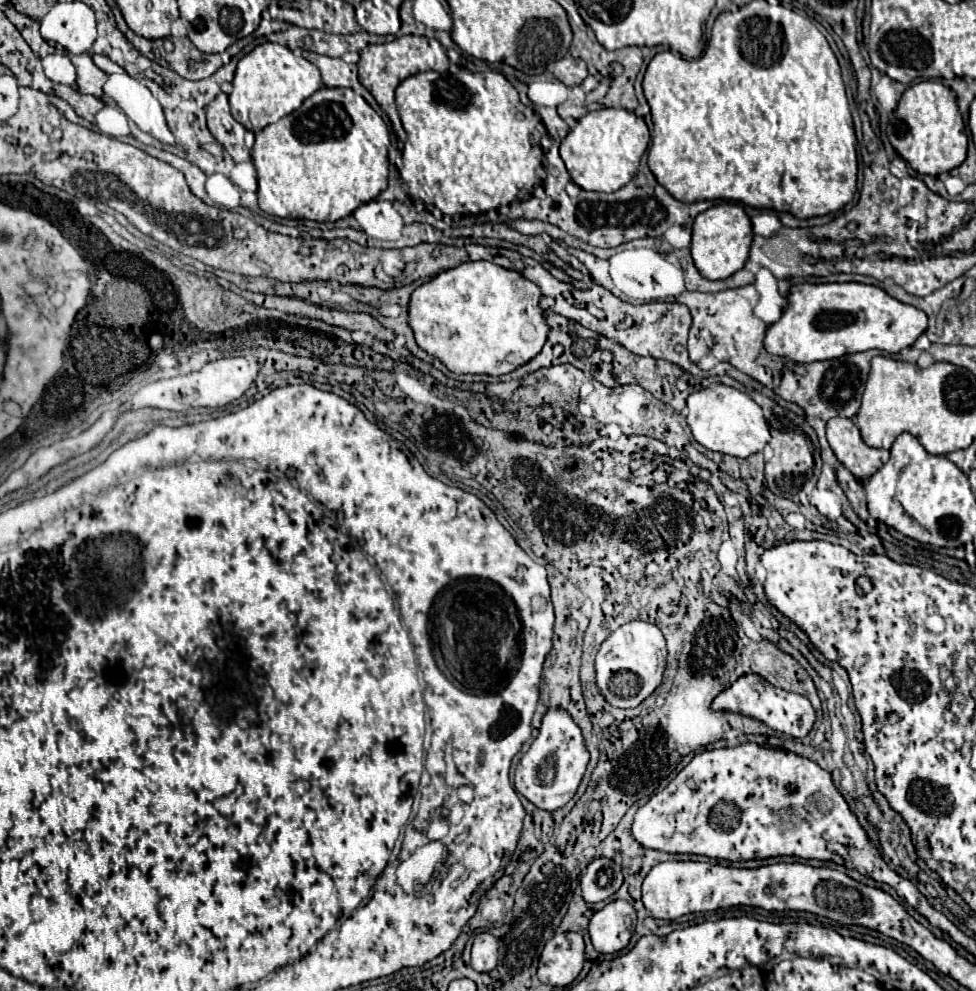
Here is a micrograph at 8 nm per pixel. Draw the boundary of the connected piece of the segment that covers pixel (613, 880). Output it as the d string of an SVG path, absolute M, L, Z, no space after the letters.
M596 858L594 862L588 864L586 874L580 880L582 898L590 904L602 902L610 898L614 892L618 892L622 882L624 882L622 870L618 868L618 864L614 864L614 860Z

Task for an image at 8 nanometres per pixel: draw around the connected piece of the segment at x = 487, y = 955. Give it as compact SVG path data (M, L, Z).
M482 932L472 944L472 968L476 972L490 972L498 964L498 940L490 932Z

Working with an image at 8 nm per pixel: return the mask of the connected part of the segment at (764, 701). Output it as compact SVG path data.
M754 674L742 676L728 690L718 694L714 698L714 708L752 716L752 718L764 722L766 726L770 726L770 728L774 728L778 732L784 732L788 736L794 736L794 738L804 738L812 730L812 726L816 722L816 712L814 712L810 700L806 696L776 688L770 682L766 682L766 680L762 680L760 676L754 676Z

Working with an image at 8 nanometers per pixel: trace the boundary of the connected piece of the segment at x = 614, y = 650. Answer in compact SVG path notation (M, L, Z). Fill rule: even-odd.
M644 620L622 624L604 640L604 644L598 650L596 684L612 706L634 708L662 684L666 654L666 638L658 630L658 626Z

